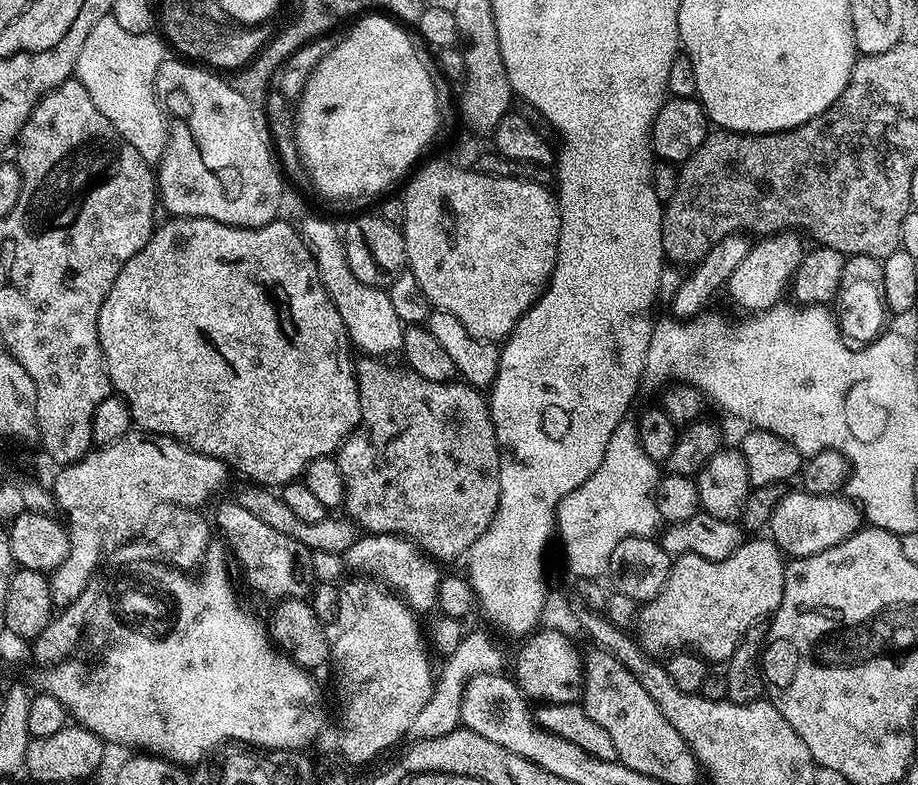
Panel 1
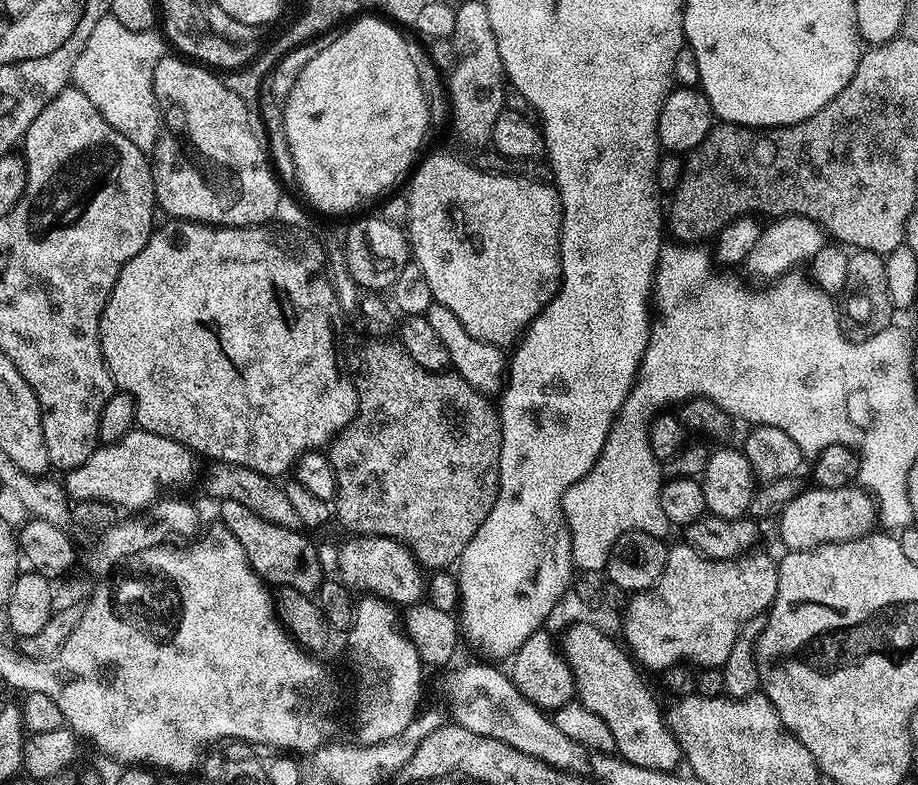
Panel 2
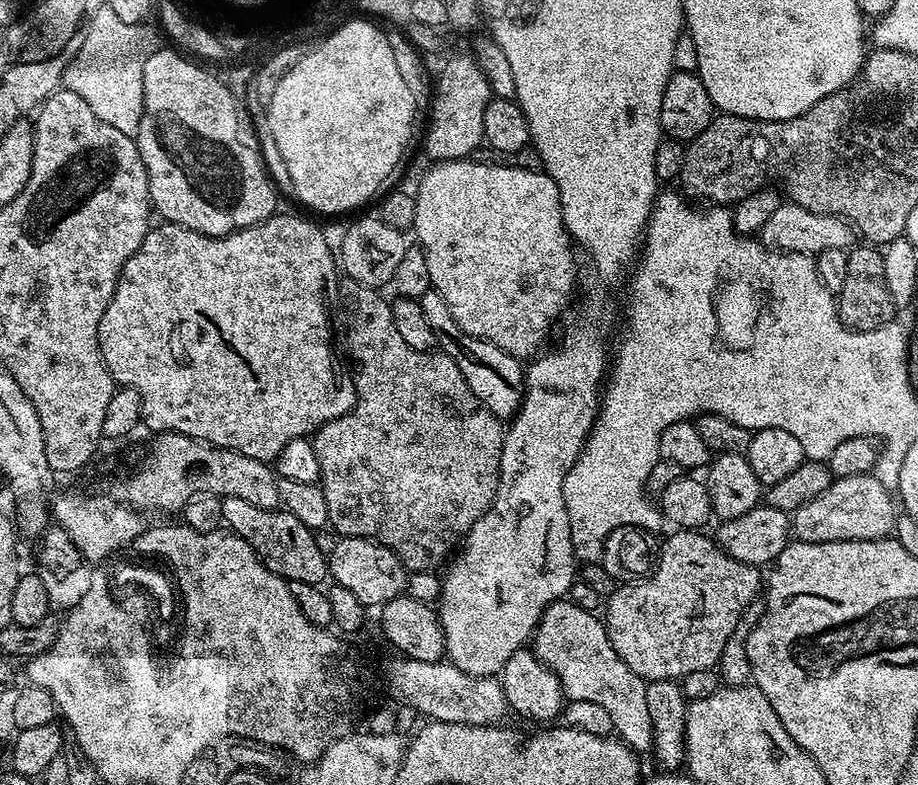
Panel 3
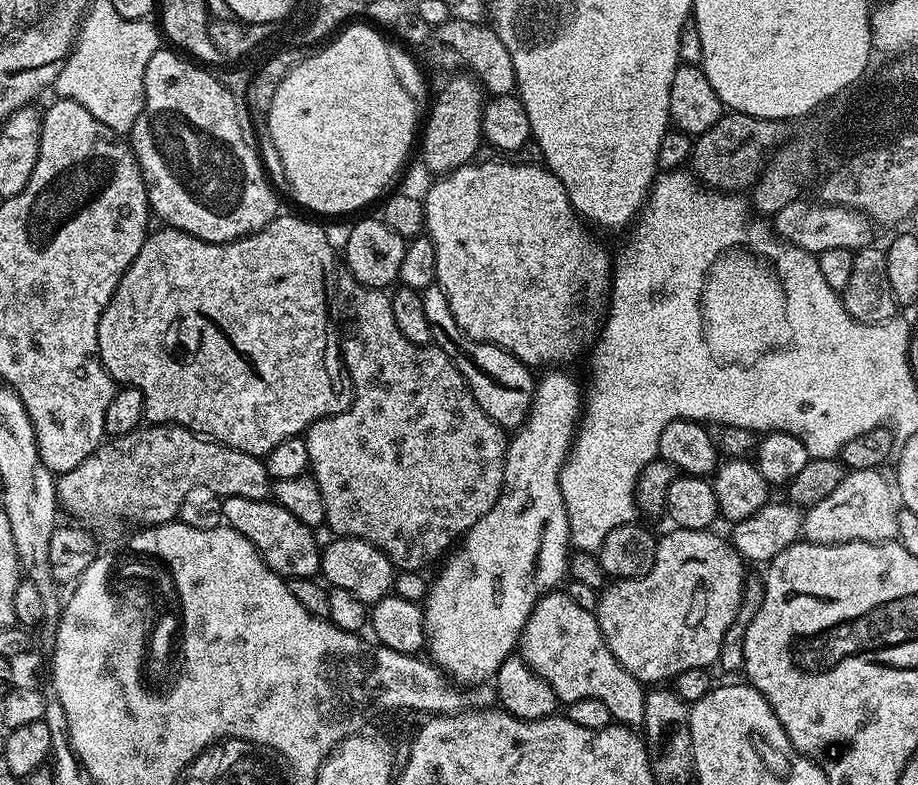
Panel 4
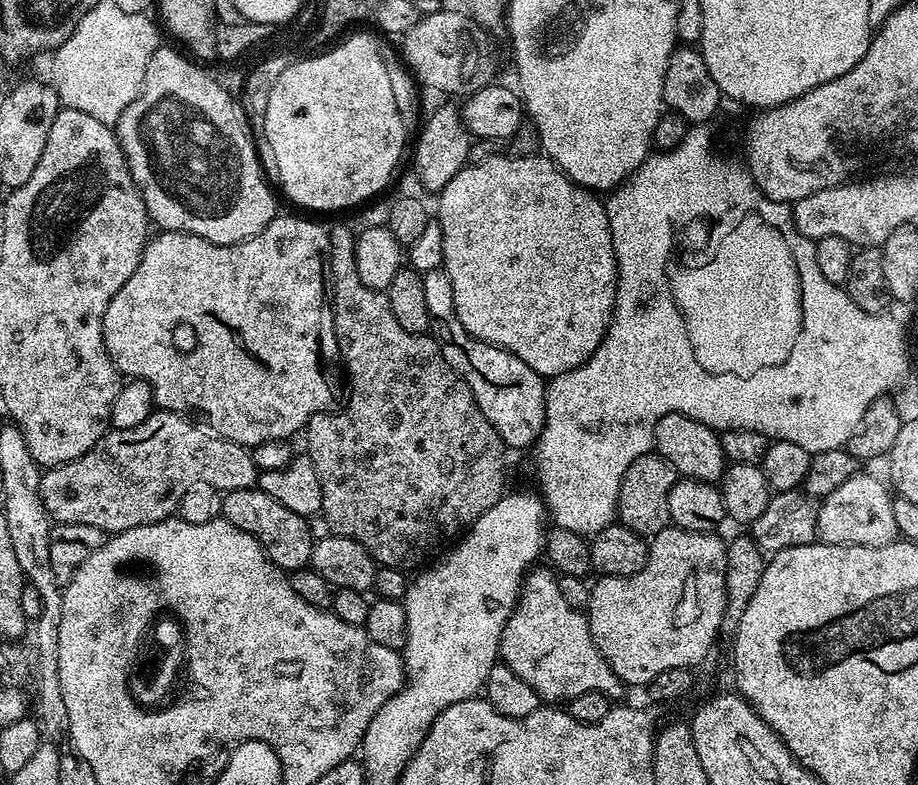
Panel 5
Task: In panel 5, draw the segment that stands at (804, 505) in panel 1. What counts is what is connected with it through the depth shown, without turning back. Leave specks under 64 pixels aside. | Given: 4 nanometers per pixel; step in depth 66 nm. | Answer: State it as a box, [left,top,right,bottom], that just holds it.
[816,474,897,544]

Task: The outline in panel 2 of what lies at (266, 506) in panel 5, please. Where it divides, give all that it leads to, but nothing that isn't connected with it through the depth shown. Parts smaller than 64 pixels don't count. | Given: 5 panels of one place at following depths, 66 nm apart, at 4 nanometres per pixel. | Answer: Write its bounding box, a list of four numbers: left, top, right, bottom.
[219,500,326,594]

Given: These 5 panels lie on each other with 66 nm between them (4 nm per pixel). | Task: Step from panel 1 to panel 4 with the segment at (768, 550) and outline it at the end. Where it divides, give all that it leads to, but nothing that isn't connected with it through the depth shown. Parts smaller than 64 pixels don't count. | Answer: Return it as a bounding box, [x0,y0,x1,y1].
[595,527,746,686]

